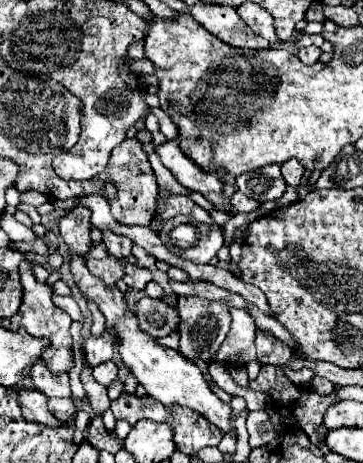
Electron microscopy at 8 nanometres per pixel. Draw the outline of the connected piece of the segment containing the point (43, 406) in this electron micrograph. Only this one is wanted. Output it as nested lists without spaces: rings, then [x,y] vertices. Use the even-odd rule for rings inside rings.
[[[21,390],[19,392],[19,402],[21,402],[21,410],[23,410],[23,418],[29,422],[39,422],[45,424],[49,428],[61,428],[61,426],[69,426],[67,422],[59,420],[53,416],[53,412],[47,408],[47,396],[43,392],[37,390]]]

